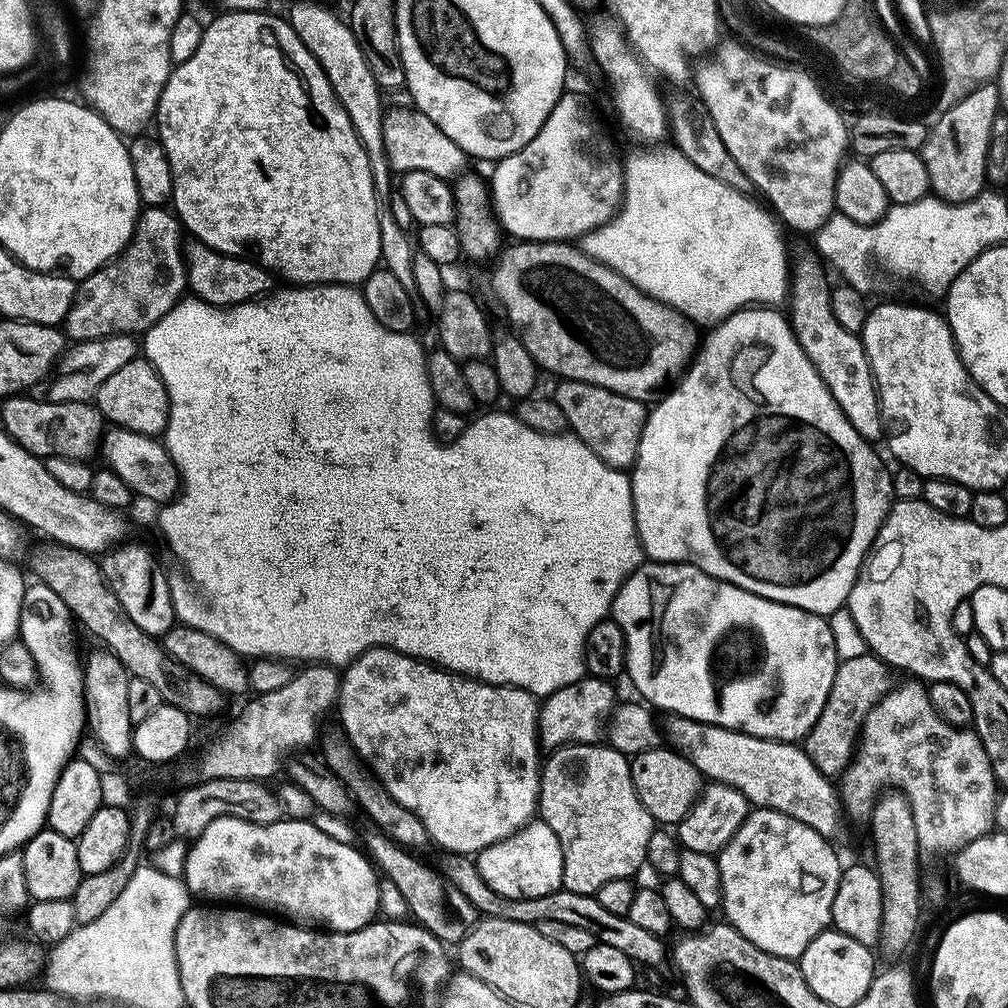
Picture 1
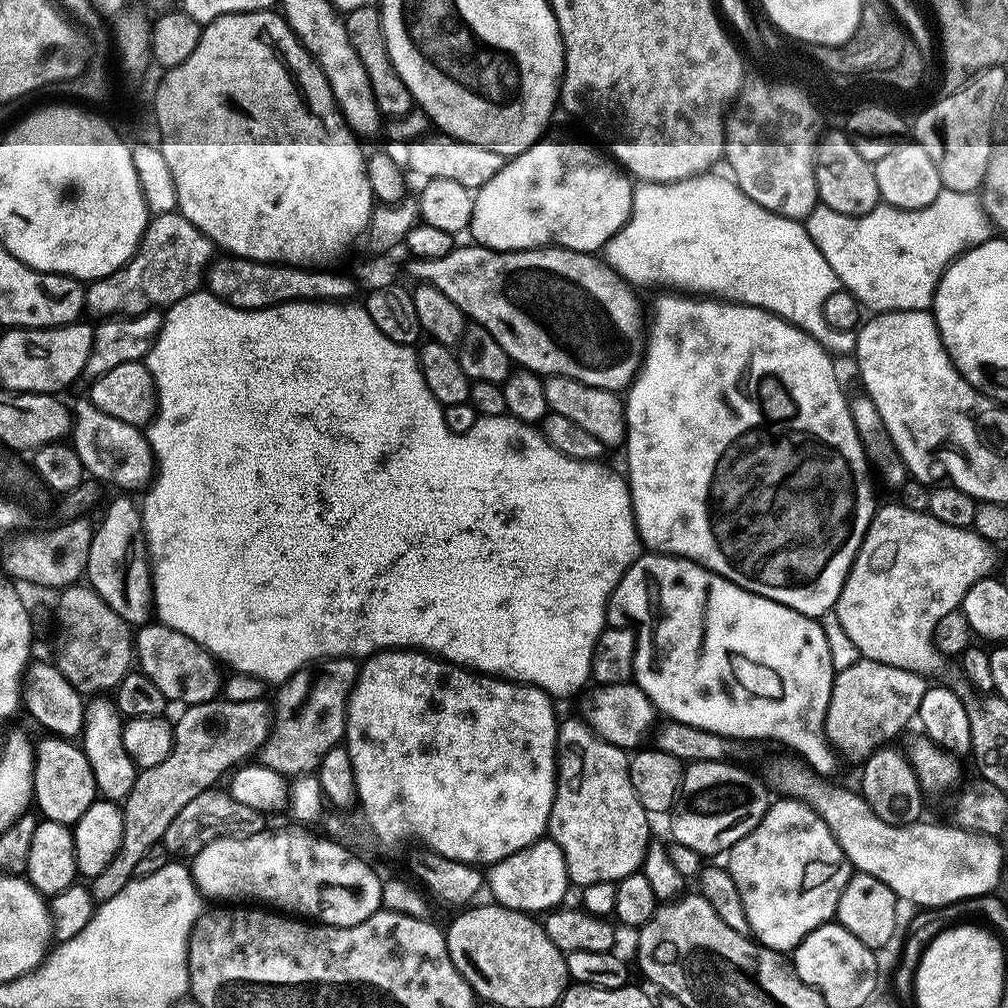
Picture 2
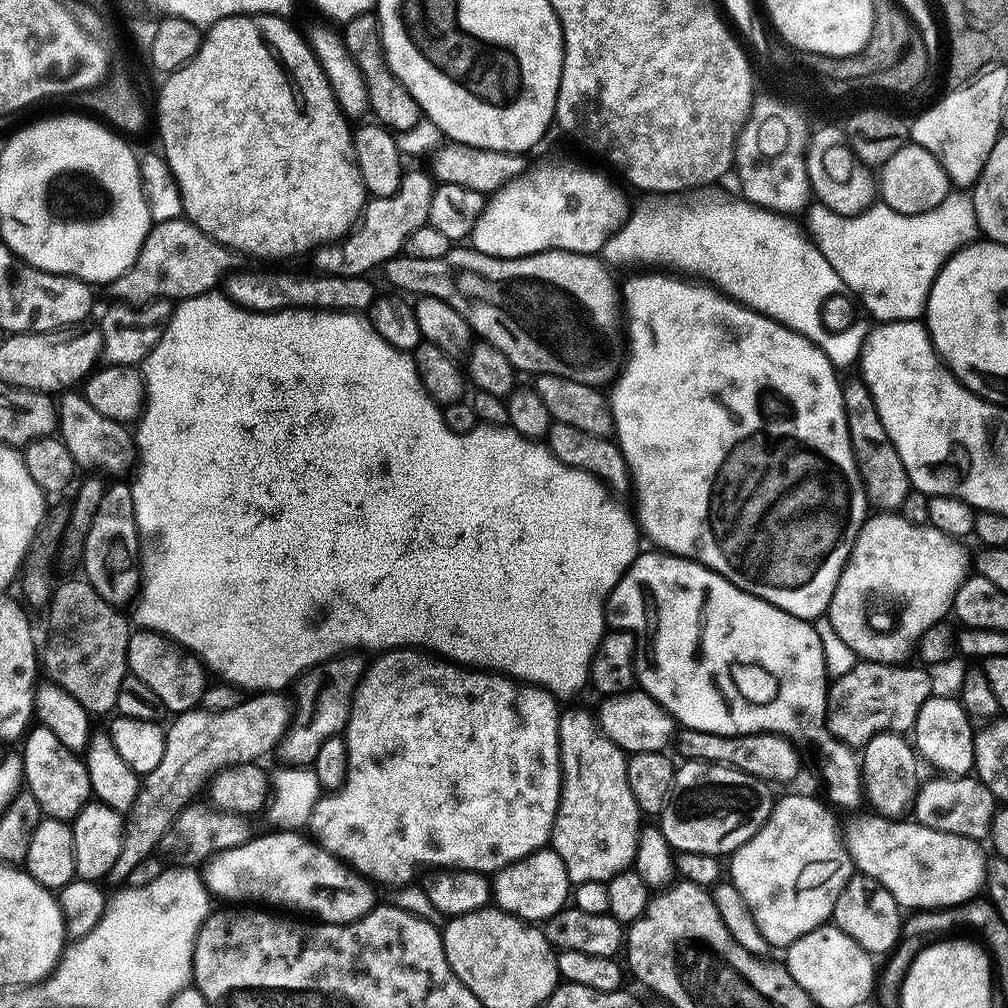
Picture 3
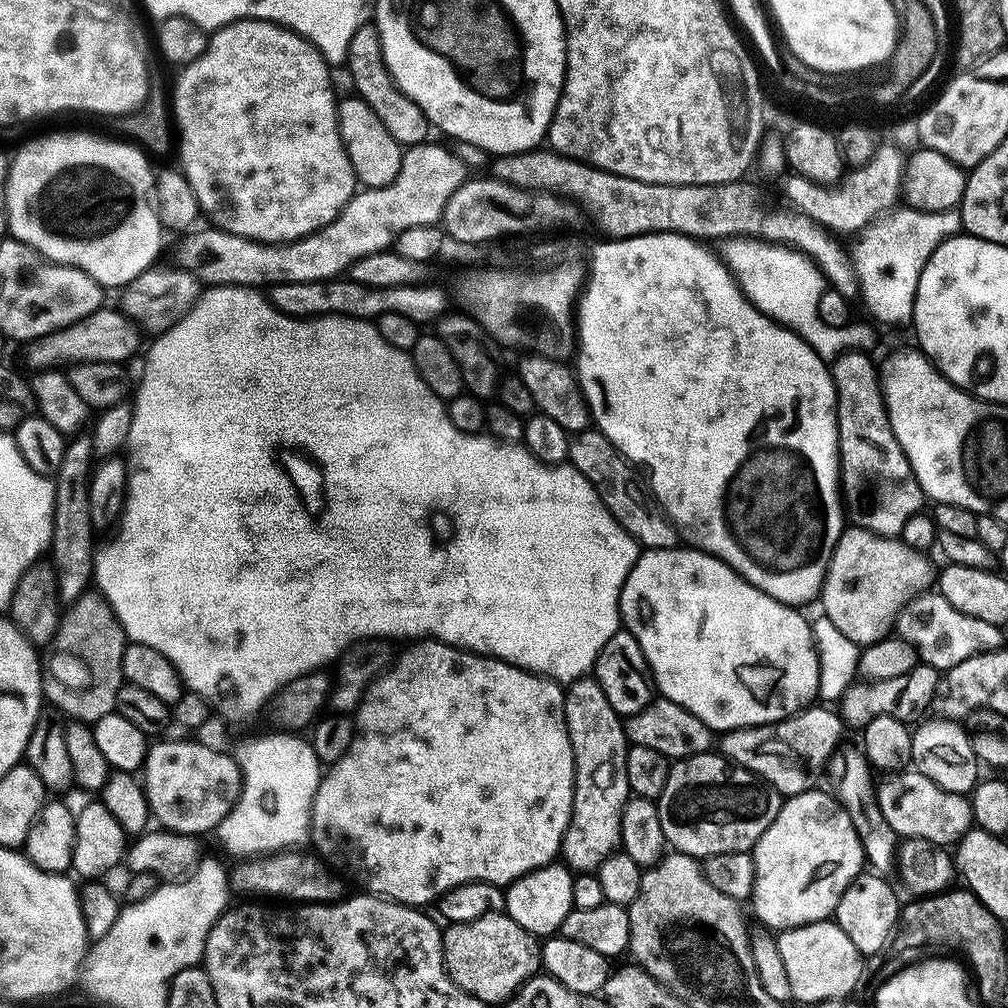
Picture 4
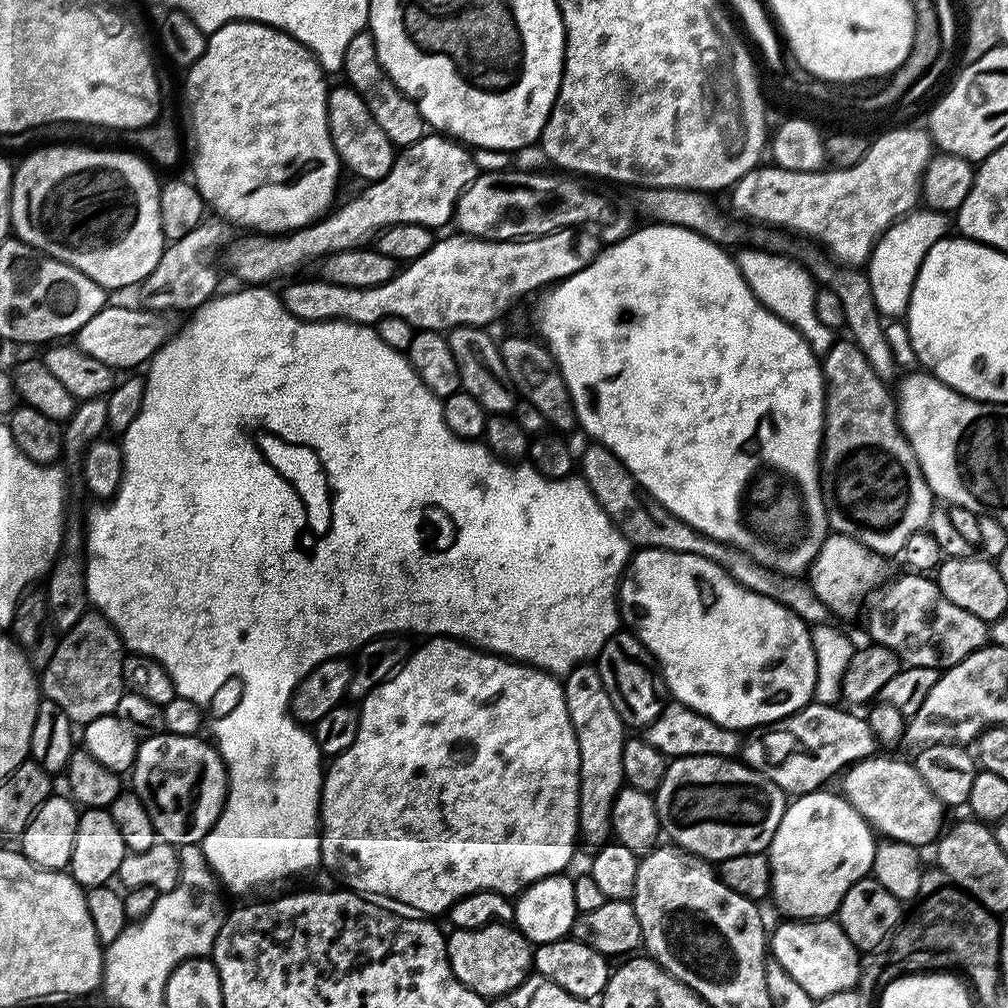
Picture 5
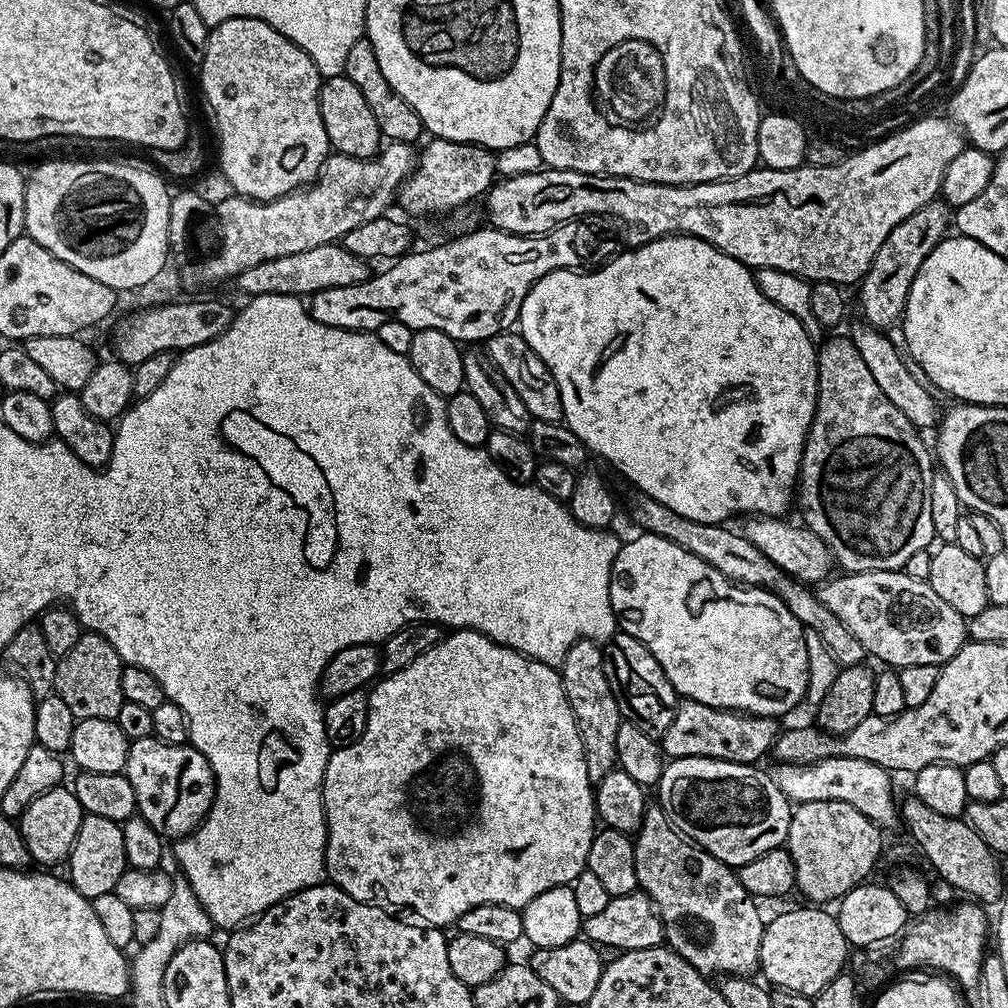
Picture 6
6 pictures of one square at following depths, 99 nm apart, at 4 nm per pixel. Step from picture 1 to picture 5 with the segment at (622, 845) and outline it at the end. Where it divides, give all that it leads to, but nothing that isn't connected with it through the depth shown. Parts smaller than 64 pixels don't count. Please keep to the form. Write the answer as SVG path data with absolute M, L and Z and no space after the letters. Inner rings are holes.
M585 662L572 669L562 680L566 710L574 726L580 755L580 797L578 798L579 839L591 846L609 843L612 836L614 798L625 787L622 750L626 739L624 719L614 710L606 686L602 686L595 663Z

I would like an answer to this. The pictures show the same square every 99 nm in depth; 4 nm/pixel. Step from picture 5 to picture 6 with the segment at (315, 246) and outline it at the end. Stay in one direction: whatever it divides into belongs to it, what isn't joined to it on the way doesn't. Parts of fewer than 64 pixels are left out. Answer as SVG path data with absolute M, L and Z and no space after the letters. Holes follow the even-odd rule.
M429 139L424 149L419 149L412 173L406 177L400 186L398 204L401 204L412 216L440 216L443 212L452 212L471 200L479 201L488 189L496 183L496 158L493 149L482 148L479 144L463 144L453 140Z

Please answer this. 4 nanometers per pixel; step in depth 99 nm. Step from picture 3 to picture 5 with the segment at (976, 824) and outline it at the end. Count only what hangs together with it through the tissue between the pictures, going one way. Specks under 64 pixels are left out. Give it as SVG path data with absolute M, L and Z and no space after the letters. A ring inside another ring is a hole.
M873 754L864 760L849 764L839 777L839 791L845 800L862 814L881 837L904 844L931 845L941 835L946 806L926 786L922 774L918 774L915 763L895 760L892 756Z

